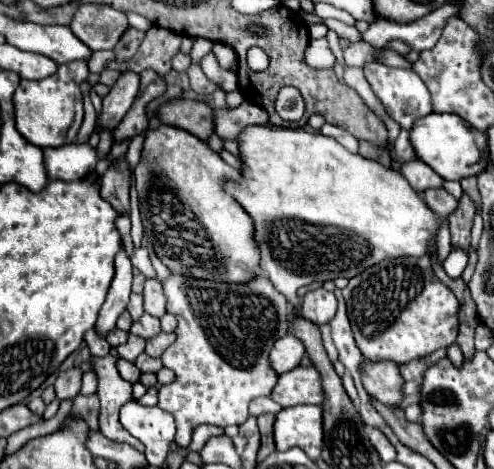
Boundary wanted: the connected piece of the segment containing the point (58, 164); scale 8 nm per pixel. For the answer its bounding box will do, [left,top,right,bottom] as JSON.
[45,144,97,180]

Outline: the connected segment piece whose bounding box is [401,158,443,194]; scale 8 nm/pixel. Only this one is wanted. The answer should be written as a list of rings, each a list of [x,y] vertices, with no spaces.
[[[413,158],[405,162],[401,172],[407,178],[407,182],[413,186],[413,190],[417,190],[419,194],[427,188],[439,188],[443,184],[443,178],[435,174],[421,158]]]

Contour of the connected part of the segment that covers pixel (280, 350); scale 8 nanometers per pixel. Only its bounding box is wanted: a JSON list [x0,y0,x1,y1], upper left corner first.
[269,334,305,374]

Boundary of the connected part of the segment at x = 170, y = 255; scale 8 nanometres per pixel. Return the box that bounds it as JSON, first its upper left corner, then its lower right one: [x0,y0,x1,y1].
[135,124,259,282]

